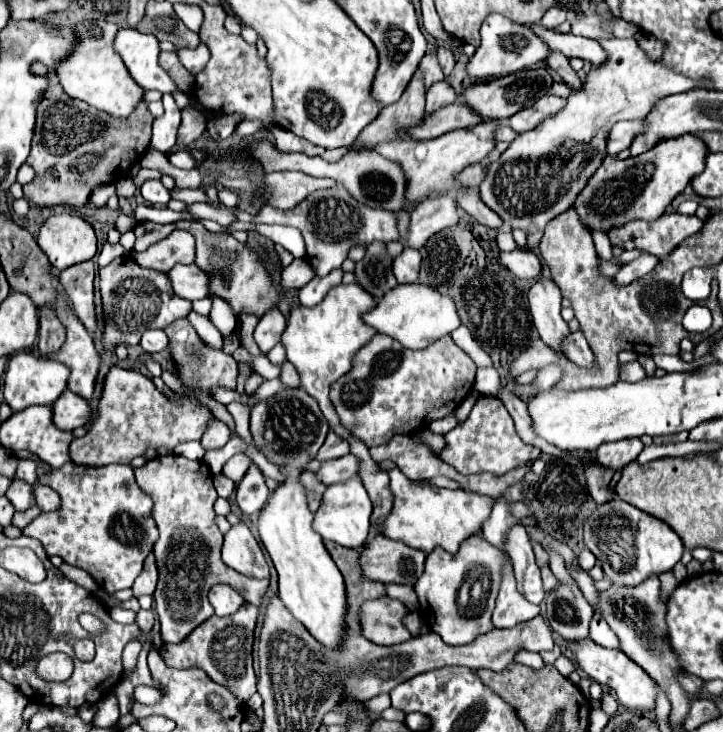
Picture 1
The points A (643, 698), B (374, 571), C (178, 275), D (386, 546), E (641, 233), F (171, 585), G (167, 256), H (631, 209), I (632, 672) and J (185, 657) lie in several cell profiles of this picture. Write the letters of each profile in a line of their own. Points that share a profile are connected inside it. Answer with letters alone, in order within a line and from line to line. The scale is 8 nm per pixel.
A I
B D
C
E
F
G
H
J

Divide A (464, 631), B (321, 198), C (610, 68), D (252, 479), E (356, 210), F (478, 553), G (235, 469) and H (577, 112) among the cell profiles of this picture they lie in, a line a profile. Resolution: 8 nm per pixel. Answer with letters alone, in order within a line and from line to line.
A F
B E
C H
D
G

